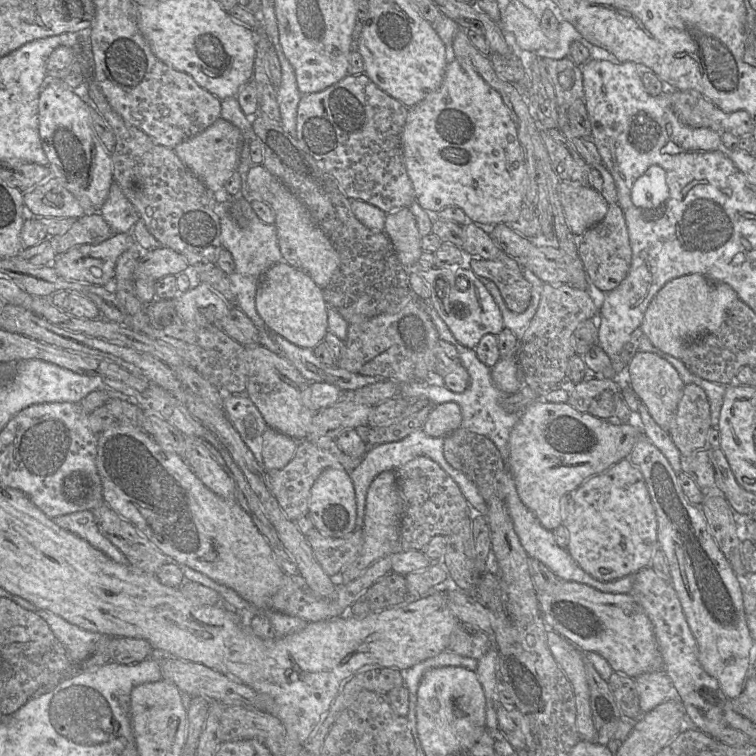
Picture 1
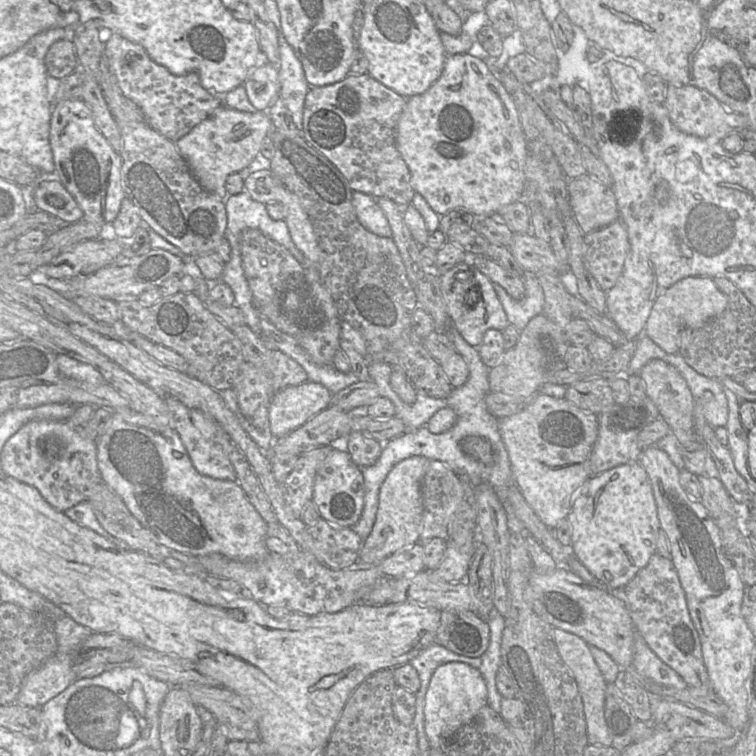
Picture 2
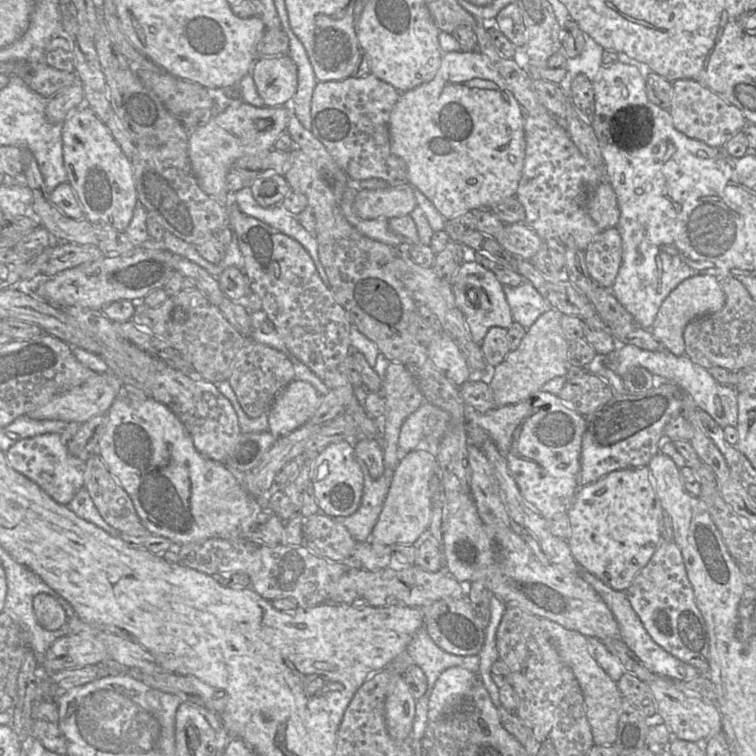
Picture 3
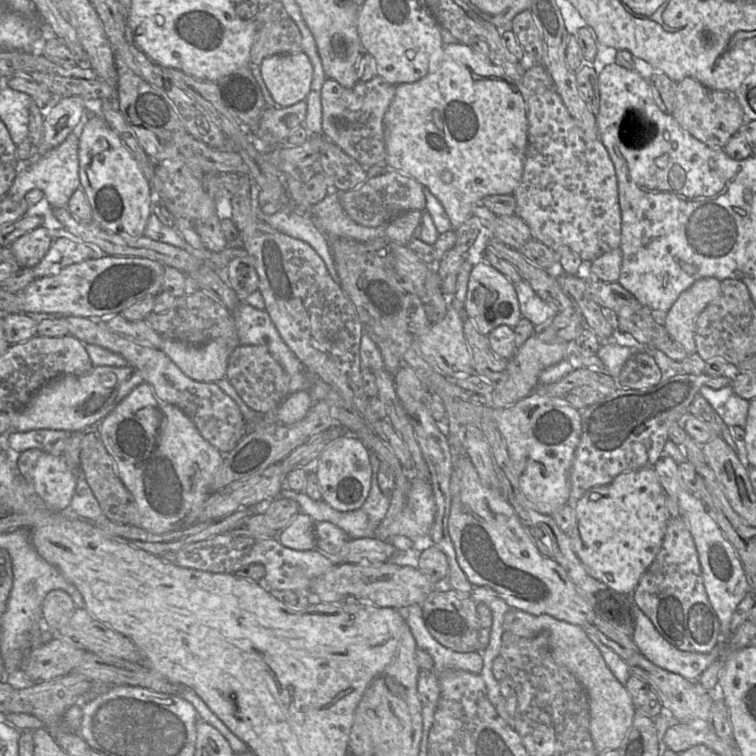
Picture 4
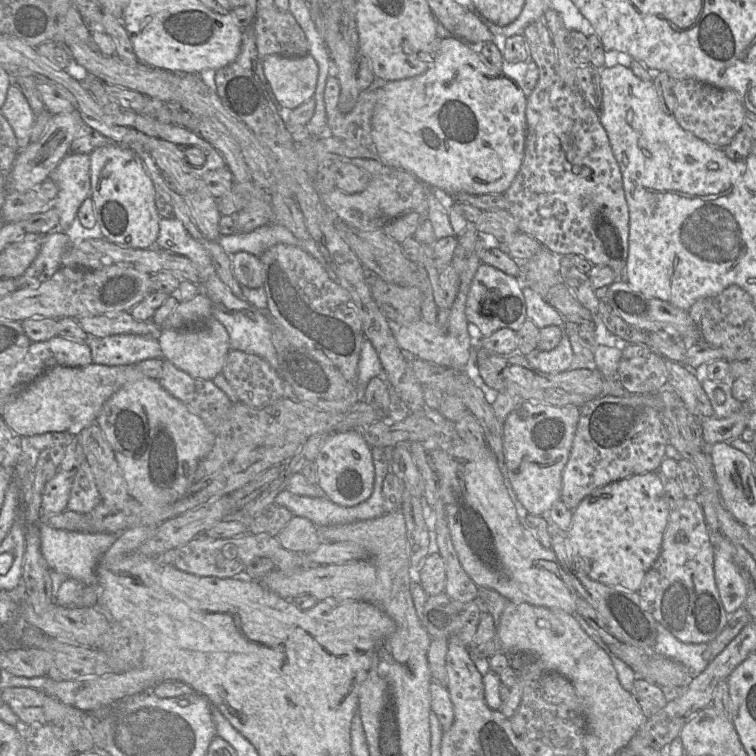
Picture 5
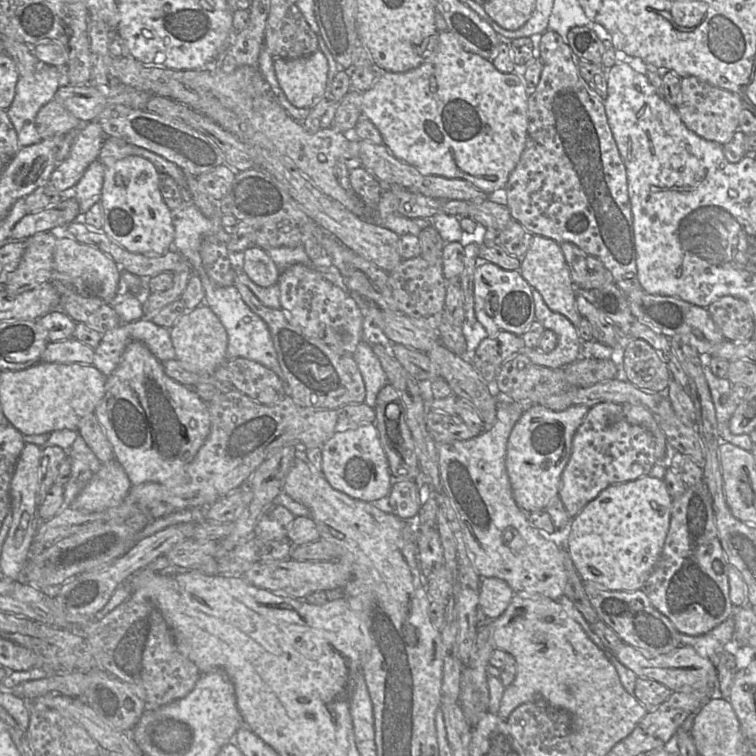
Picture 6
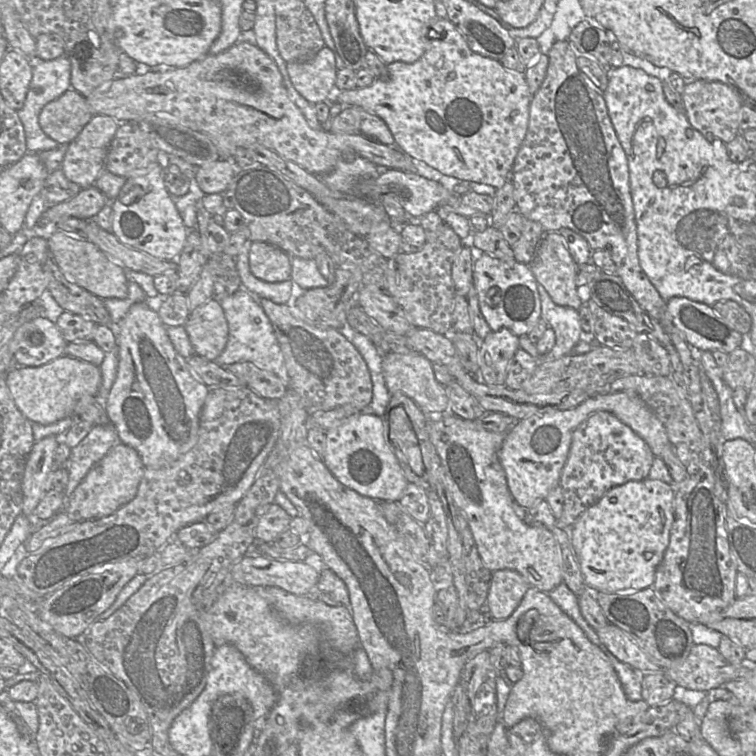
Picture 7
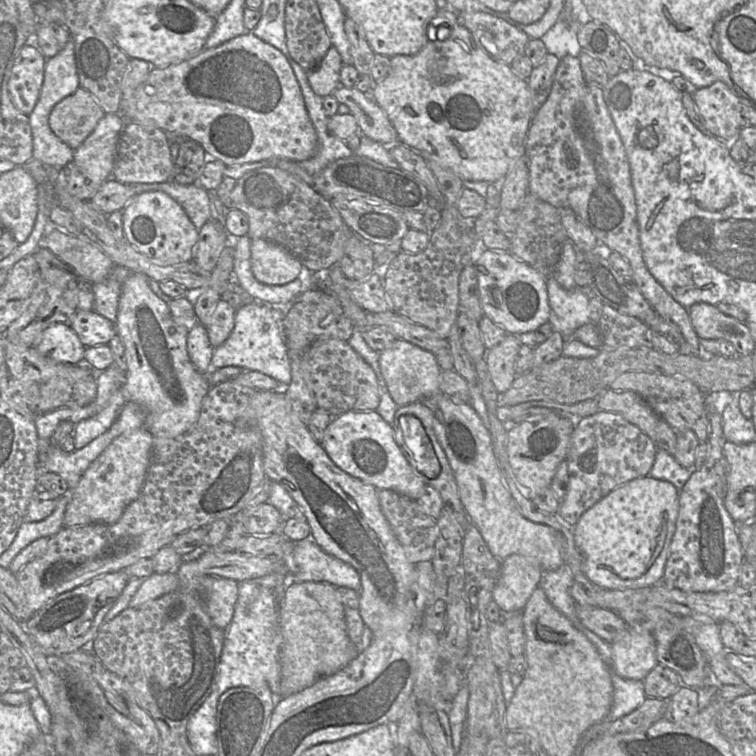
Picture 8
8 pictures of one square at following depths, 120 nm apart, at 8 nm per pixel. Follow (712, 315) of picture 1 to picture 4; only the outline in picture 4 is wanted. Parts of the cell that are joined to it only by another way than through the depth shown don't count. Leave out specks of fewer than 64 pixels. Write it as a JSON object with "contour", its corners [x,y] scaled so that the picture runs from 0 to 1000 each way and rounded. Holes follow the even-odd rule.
{"contour":[[[929,368],[903,385],[880,415],[878,434],[885,446],[911,470],[921,468],[918,430],[925,415],[952,390],[954,372]]]}

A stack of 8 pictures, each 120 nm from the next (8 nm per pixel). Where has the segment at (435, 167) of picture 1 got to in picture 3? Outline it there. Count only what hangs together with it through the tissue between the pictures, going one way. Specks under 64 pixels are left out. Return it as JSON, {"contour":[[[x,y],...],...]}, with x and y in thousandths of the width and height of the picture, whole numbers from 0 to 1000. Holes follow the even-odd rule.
{"contour":[[[590,69],[570,107],[529,124],[515,160],[517,201],[536,214],[538,241],[557,253],[590,291],[618,279],[649,276],[653,270],[683,259],[694,210],[694,153],[640,71]]]}

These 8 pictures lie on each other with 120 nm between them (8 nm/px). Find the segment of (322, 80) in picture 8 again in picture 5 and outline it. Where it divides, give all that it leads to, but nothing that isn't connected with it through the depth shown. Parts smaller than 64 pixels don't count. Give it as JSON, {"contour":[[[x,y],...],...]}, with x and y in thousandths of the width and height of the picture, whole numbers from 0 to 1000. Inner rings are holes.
{"contour":[[[410,71],[398,75],[356,73],[349,78],[349,93],[373,140],[389,146],[415,131],[422,87]]]}

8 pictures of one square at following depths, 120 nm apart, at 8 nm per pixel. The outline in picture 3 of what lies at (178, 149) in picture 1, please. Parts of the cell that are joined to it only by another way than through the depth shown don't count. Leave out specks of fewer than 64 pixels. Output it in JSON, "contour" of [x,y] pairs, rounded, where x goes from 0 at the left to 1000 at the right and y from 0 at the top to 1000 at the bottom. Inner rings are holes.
{"contour":[[[308,131],[271,163],[254,172],[249,184],[249,205],[266,250],[292,271],[302,271],[306,257],[299,233],[308,216],[323,206],[340,205],[361,197],[364,187],[380,171],[382,140],[340,143],[319,131]]]}

